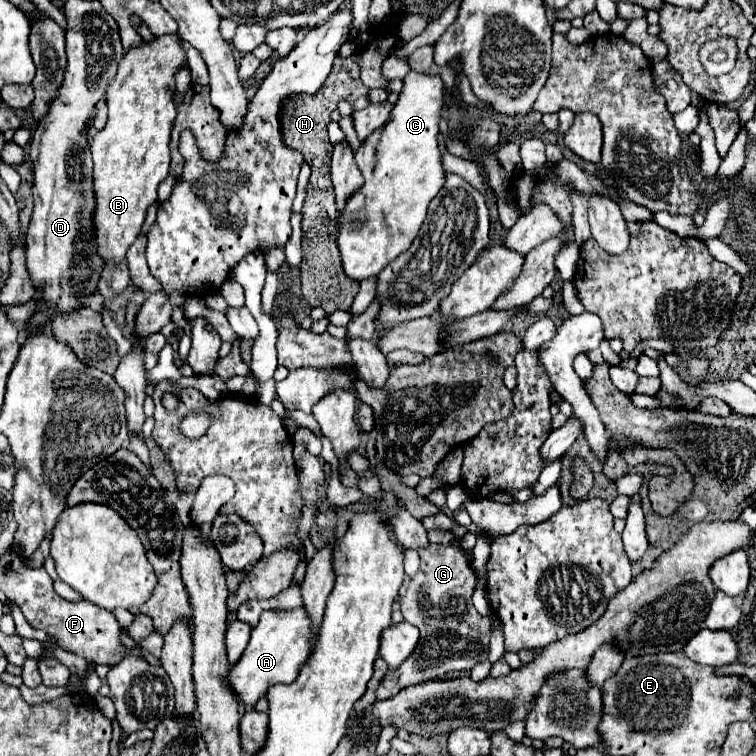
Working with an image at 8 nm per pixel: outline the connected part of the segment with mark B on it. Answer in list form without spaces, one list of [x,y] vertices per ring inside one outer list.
[[[160,36],[154,42],[146,42],[140,48],[132,48],[124,54],[118,64],[118,74],[108,86],[108,122],[106,126],[90,138],[90,152],[94,158],[94,242],[96,252],[104,262],[122,264],[128,246],[138,238],[146,210],[156,202],[156,188],[168,176],[170,166],[170,130],[176,118],[176,108],[172,104],[174,90],[174,72],[186,64],[186,56],[178,44],[178,36]]]

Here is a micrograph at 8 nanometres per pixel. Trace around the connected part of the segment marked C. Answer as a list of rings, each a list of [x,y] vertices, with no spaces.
[[[408,72],[390,120],[372,132],[356,150],[356,164],[364,176],[364,184],[346,200],[346,206],[334,218],[336,244],[348,278],[358,282],[374,278],[398,258],[418,234],[428,204],[444,186],[444,170],[436,140],[442,106],[444,84],[440,76]]]

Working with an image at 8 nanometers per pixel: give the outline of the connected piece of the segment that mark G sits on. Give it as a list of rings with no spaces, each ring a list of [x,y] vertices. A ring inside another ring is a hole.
[[[430,544],[420,548],[418,554],[422,560],[420,570],[410,580],[400,604],[404,620],[420,630],[420,642],[398,670],[384,676],[376,690],[376,700],[386,700],[410,684],[434,680],[450,670],[470,670],[480,658],[486,658],[488,652],[494,620],[492,616],[480,616],[472,606],[476,576],[468,560],[462,556],[462,550]]]

